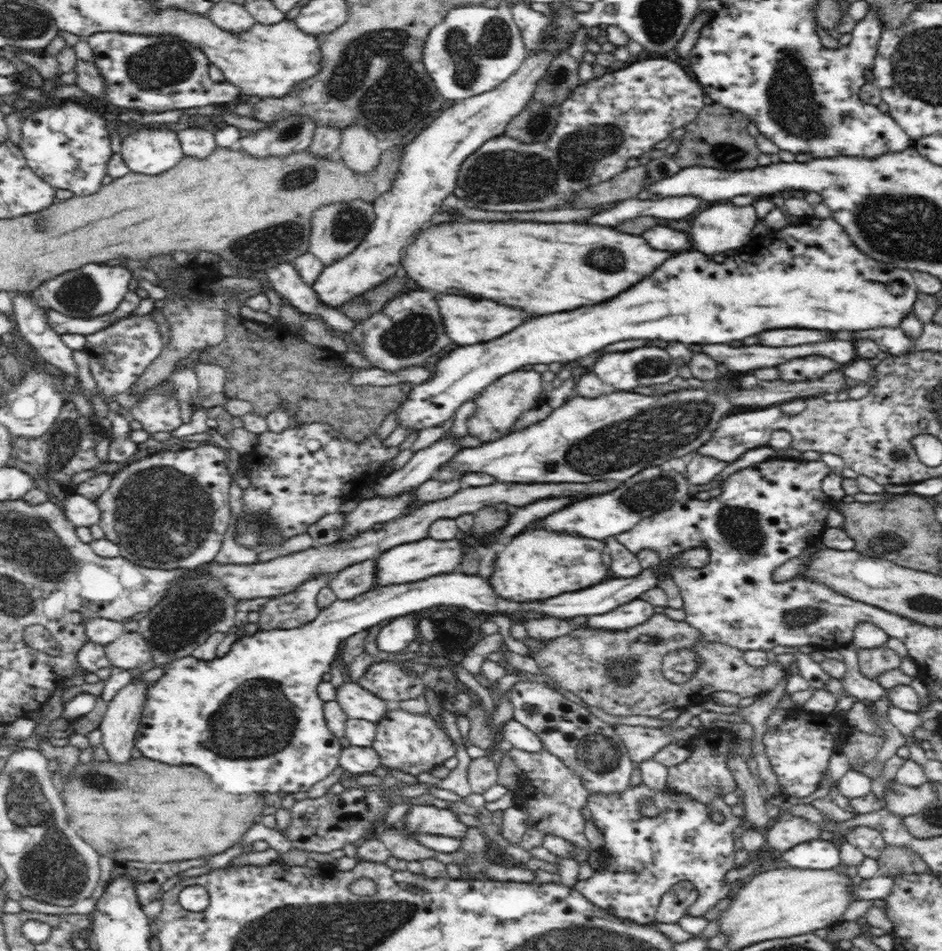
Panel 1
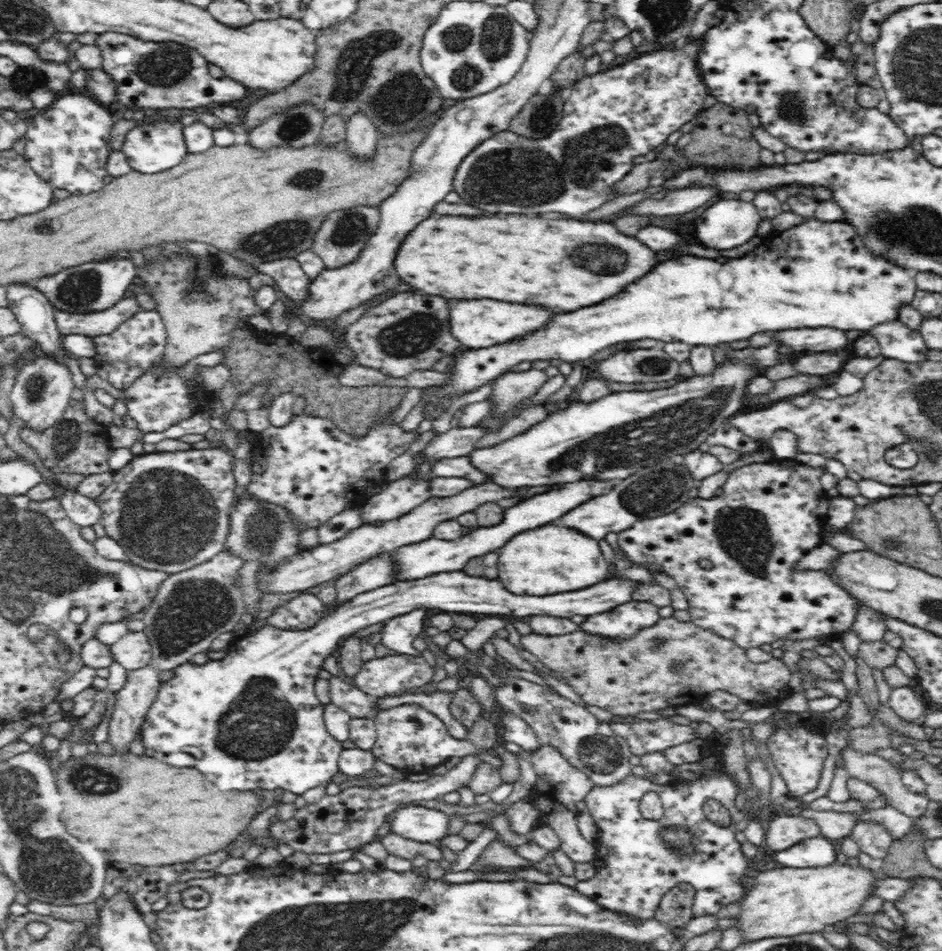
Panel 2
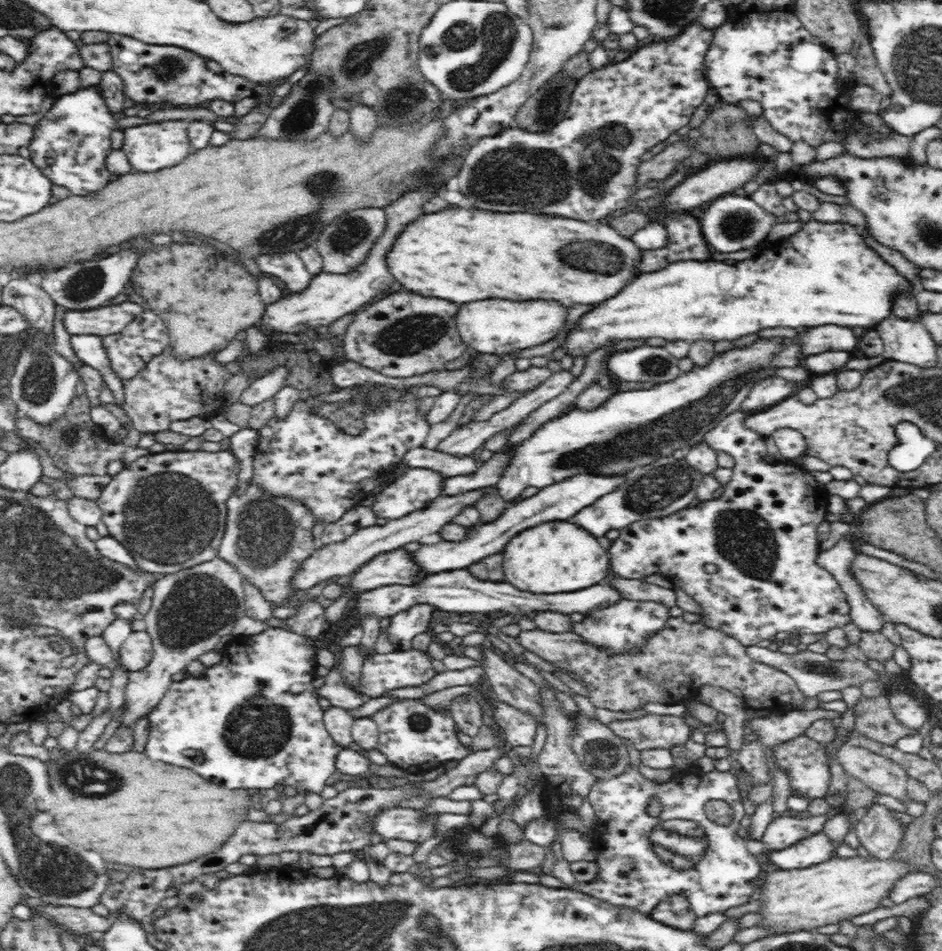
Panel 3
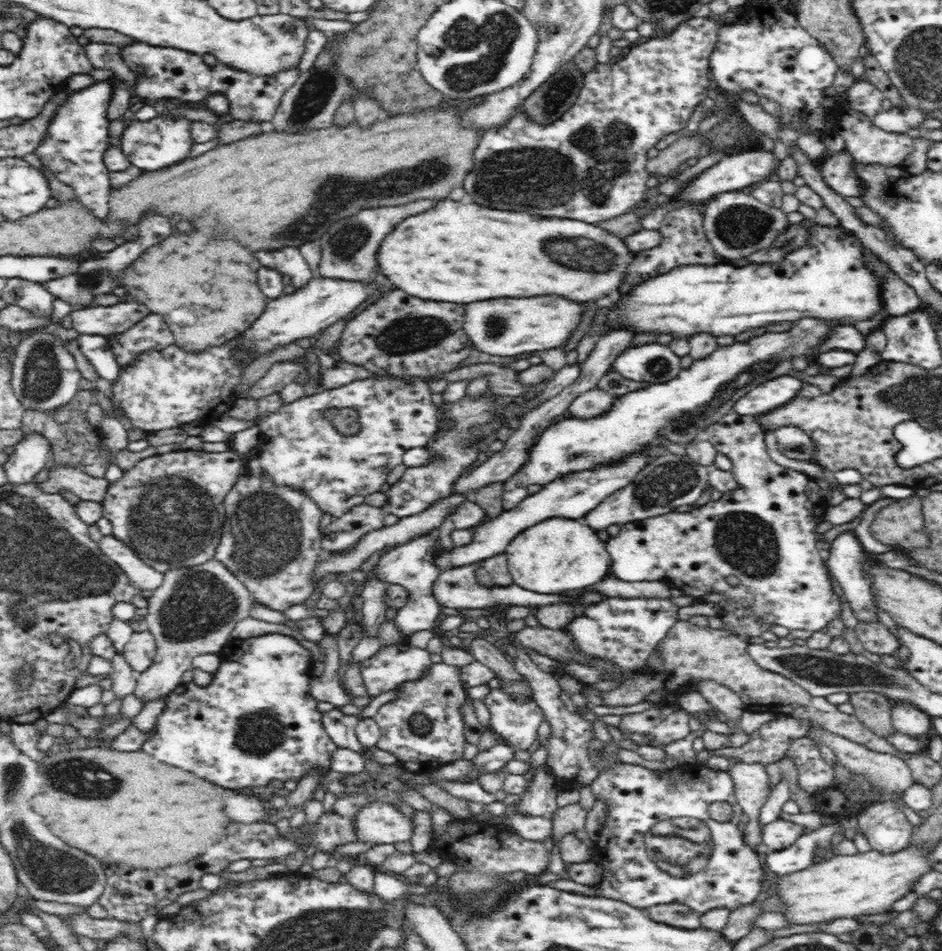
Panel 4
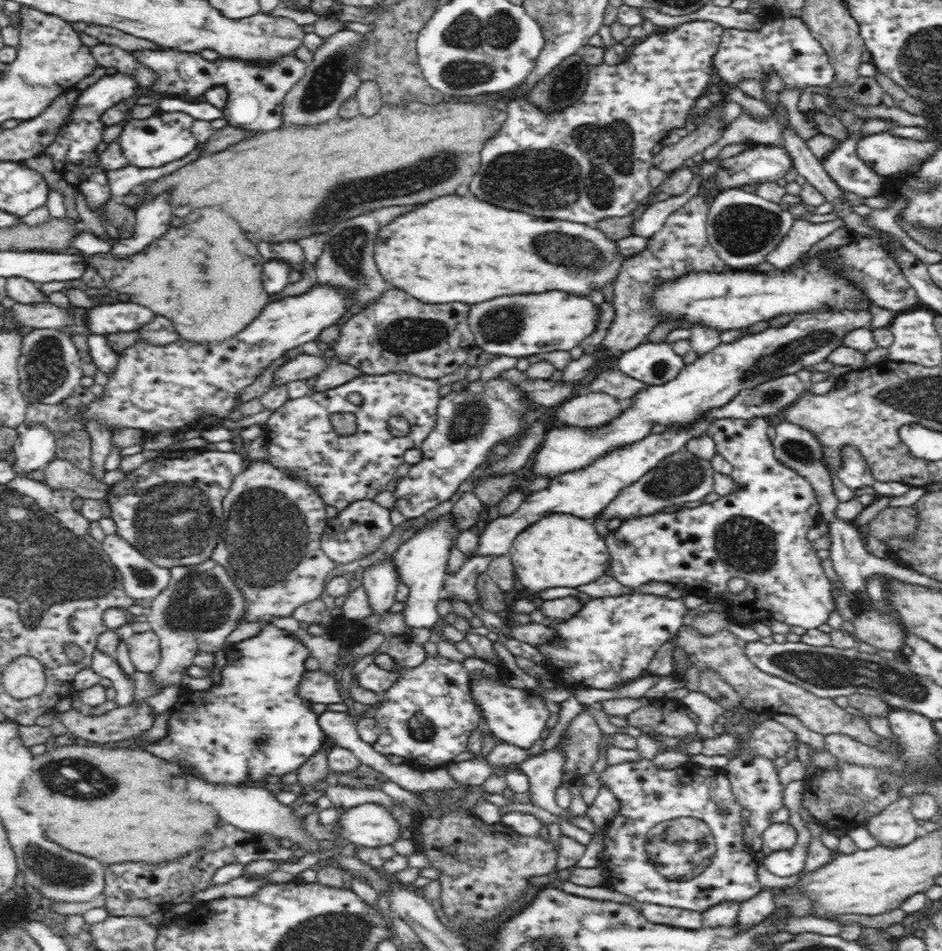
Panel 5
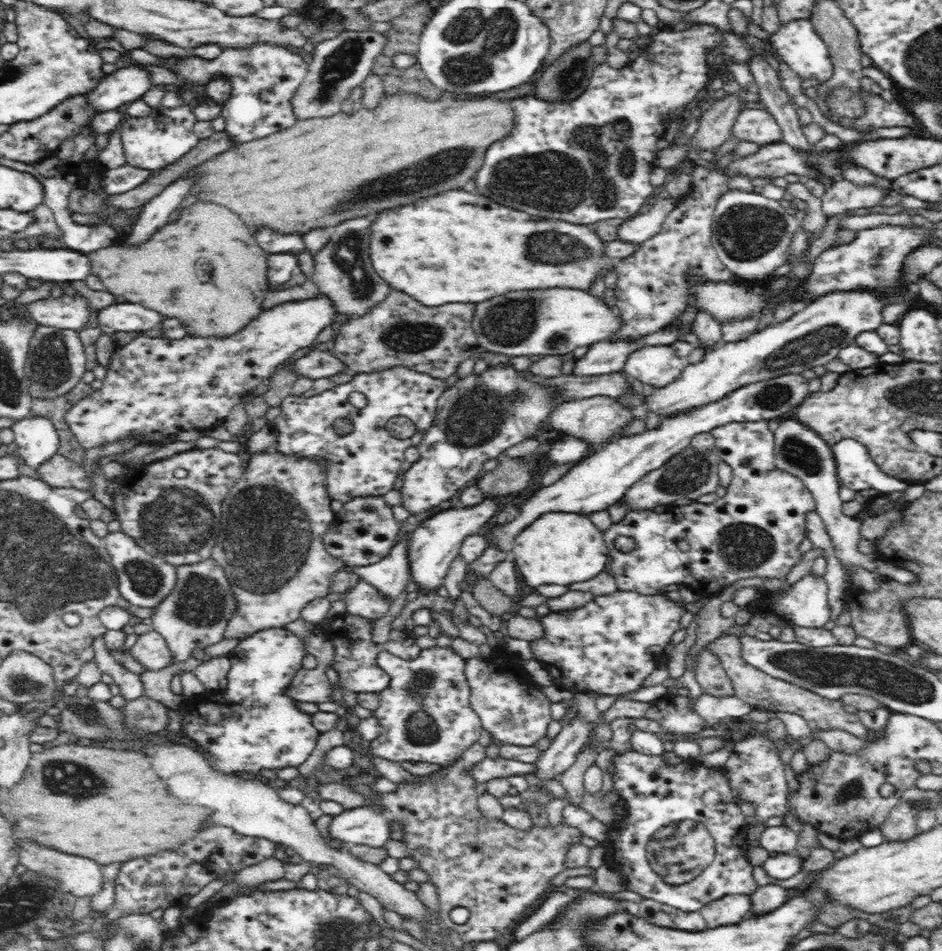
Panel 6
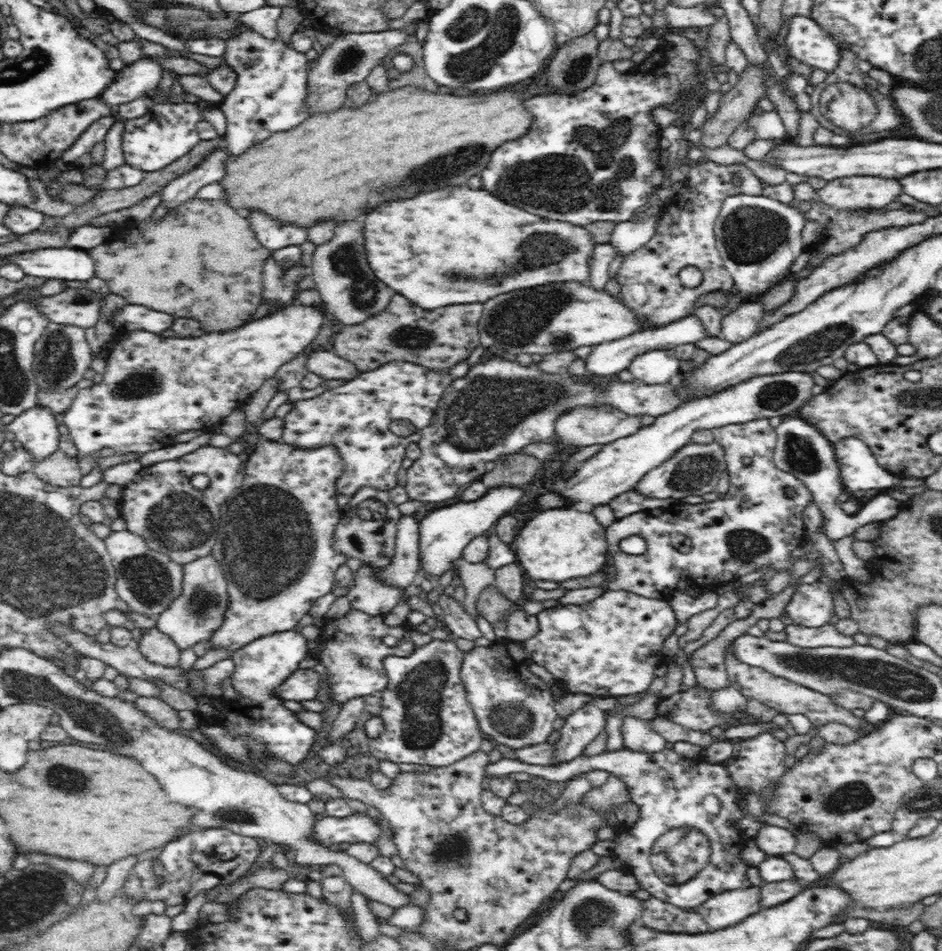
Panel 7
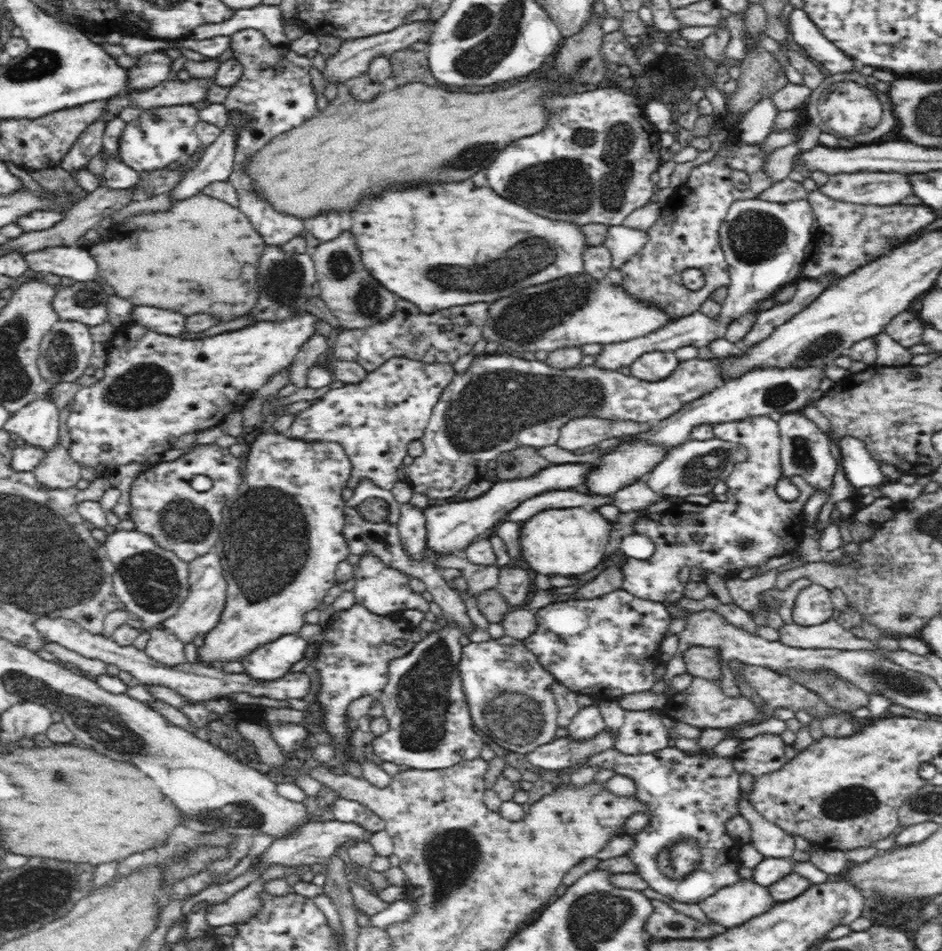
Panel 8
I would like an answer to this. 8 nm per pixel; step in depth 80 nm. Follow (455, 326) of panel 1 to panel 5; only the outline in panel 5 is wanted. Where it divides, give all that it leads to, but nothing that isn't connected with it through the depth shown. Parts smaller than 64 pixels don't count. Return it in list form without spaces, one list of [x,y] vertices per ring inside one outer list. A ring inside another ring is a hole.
[[[552,290],[544,294],[500,296],[490,302],[472,304],[467,321],[476,346],[484,352],[526,358],[554,350],[569,351],[578,346],[580,340],[594,332],[598,322],[598,308],[588,298]]]

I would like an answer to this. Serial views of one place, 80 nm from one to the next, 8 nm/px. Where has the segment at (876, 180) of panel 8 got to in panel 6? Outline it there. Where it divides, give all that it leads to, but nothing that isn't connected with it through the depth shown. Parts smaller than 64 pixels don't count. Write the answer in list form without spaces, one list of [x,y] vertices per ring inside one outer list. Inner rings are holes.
[[[839,178],[821,196],[821,208],[828,217],[840,214],[844,210],[870,208],[876,206],[888,191],[874,186],[856,186],[848,180]]]

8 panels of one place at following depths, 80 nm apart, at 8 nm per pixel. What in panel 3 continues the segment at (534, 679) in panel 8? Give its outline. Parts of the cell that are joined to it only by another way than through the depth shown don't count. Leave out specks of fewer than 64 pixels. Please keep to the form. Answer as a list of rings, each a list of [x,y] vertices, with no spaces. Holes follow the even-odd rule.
[[[496,700],[494,704],[494,720],[502,731],[502,738],[507,747],[532,747],[537,734],[535,716],[517,710],[508,703]]]

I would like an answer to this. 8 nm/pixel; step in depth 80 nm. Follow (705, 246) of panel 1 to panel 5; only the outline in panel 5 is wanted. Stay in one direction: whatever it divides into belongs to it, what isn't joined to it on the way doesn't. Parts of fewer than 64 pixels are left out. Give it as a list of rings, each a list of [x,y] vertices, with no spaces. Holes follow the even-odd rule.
[[[741,188],[726,189],[719,191],[708,206],[707,240],[728,268],[753,271],[787,237],[794,221],[790,211],[756,193]]]

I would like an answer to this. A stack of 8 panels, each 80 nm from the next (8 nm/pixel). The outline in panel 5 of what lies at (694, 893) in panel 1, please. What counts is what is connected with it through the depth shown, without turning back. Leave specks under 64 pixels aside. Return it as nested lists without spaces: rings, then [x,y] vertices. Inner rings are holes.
[[[640,903],[640,911],[644,914],[646,920],[649,920],[652,924],[666,924],[686,930],[698,930],[705,926],[702,922],[701,912],[684,908]]]

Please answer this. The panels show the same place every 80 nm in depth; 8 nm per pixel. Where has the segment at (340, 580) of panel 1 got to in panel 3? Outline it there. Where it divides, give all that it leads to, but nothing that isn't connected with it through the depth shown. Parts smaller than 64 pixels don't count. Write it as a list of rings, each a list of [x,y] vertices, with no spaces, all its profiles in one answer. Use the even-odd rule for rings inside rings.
[[[404,546],[394,551],[379,554],[372,558],[371,561],[366,562],[360,566],[355,573],[352,574],[351,580],[348,584],[340,586],[340,596],[330,603],[326,603],[325,606],[325,618],[329,624],[336,624],[344,618],[344,612],[348,608],[349,604],[352,603],[352,598],[358,596],[358,594],[364,591],[371,591],[388,584],[416,584],[420,580],[424,580],[428,573],[416,573],[416,563],[414,561],[414,555],[411,553],[409,547]]]

